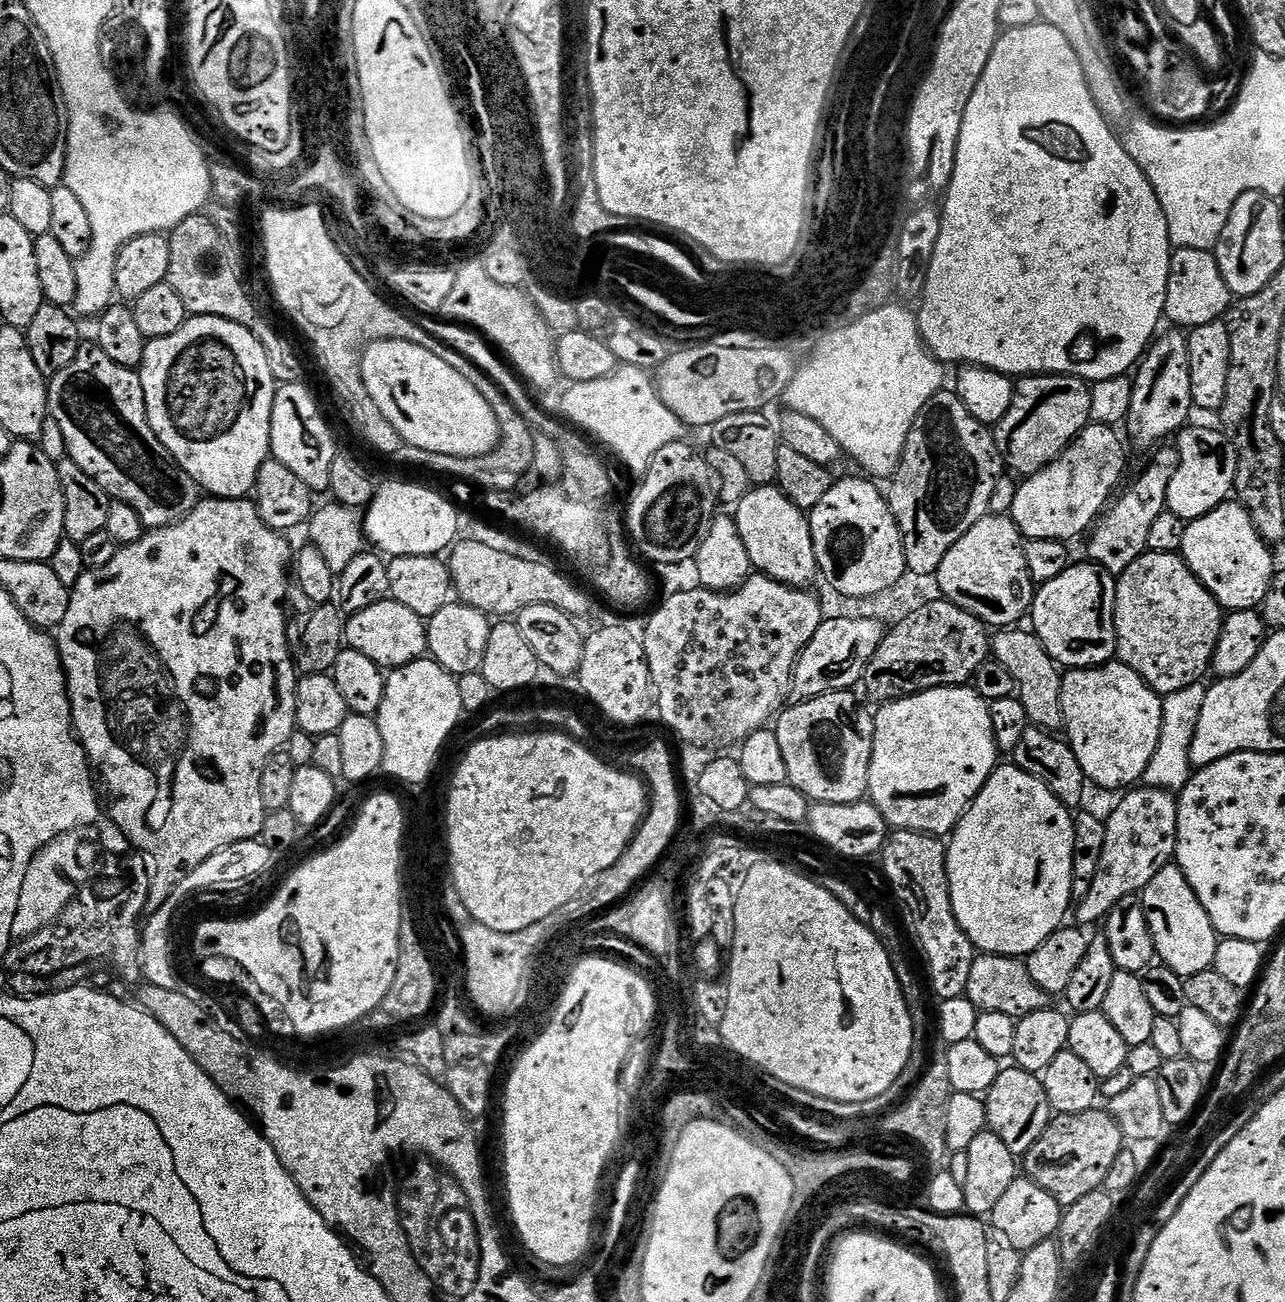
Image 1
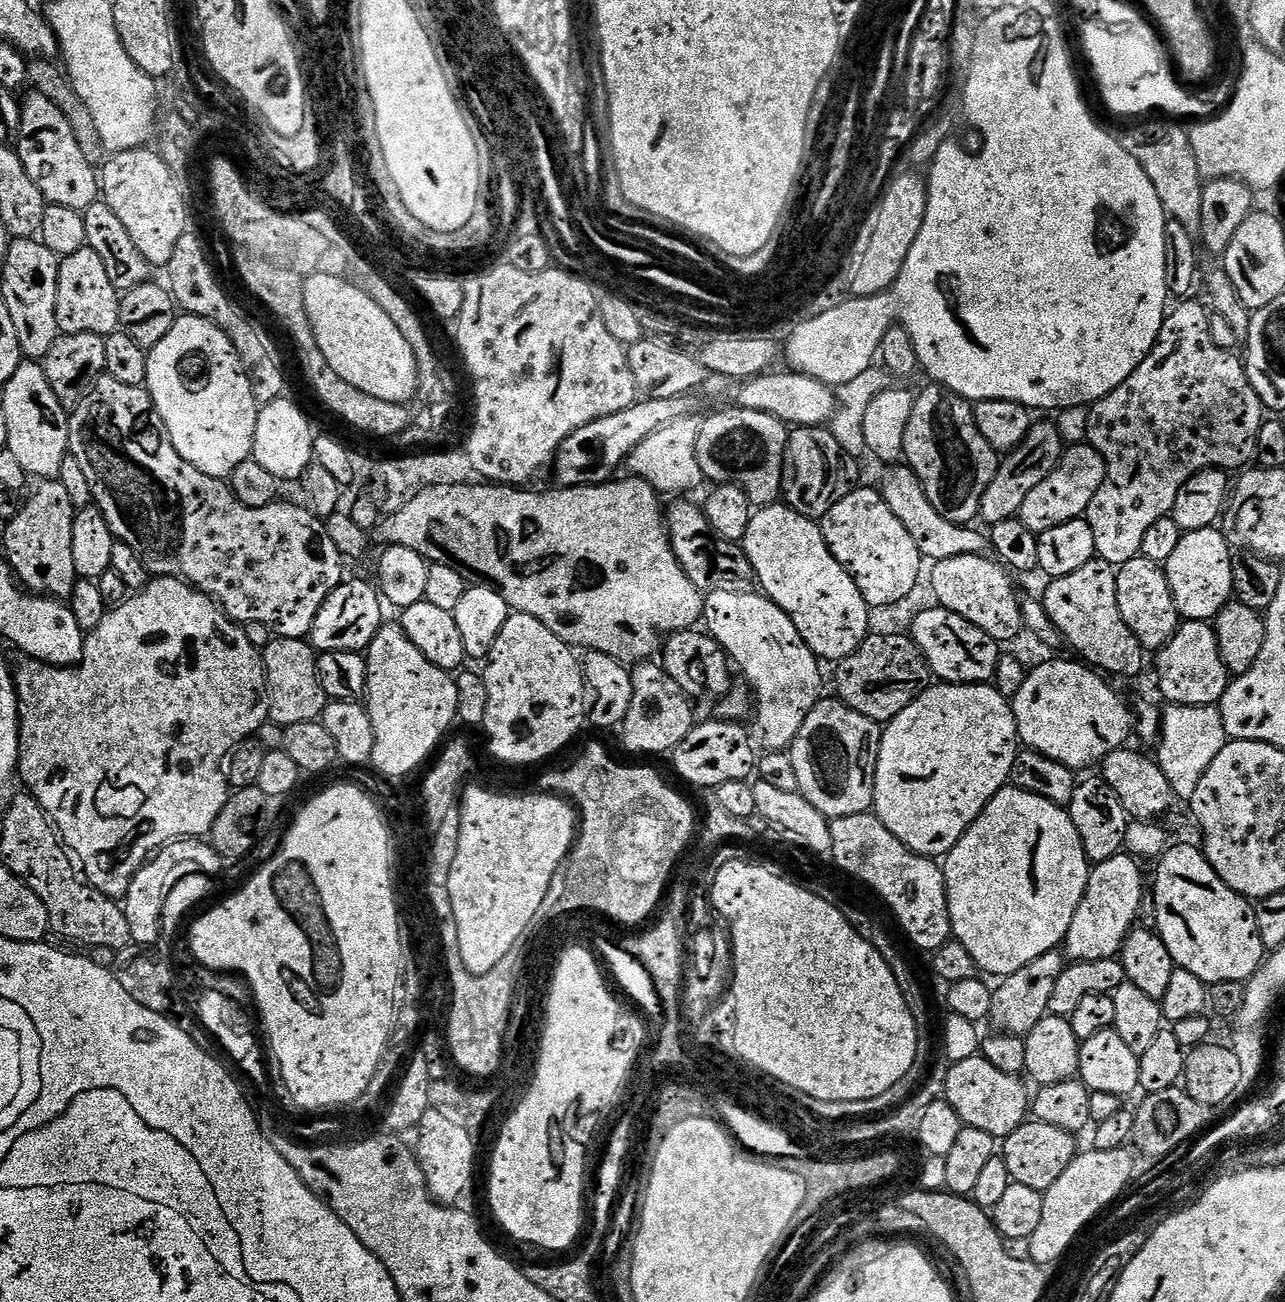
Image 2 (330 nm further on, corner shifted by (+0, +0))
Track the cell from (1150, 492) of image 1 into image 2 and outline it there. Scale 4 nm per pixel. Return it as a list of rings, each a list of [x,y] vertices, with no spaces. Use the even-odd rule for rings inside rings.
[[[1181,299],[1177,303],[1180,305],[1165,315],[1159,340],[1134,374],[1088,409],[1087,443],[1100,451],[1108,469],[1102,486],[1098,486],[1098,494],[1094,494],[1094,502],[1090,502],[1086,519],[1094,534],[1097,557],[1113,566],[1140,555],[1146,530],[1150,530],[1158,518],[1171,513],[1178,490],[1182,490],[1190,478],[1209,470],[1243,469],[1256,460],[1258,434],[1266,419],[1264,403],[1248,380],[1243,359],[1235,356],[1235,351],[1214,342],[1209,309],[1192,299]]]

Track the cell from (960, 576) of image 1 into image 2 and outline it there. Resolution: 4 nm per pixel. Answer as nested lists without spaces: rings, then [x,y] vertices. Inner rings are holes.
[[[962,554],[958,558],[938,560],[934,569],[934,591],[939,607],[954,614],[962,614],[966,622],[974,622],[974,626],[986,630],[990,638],[1005,642],[1025,631],[1024,619],[1020,613],[1022,600],[1016,597],[1009,569],[995,559],[988,559],[987,555]]]

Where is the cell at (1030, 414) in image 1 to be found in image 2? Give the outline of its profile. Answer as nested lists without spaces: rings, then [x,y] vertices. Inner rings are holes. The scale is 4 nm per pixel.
[[[1044,420],[1041,424],[1040,421],[1033,423],[1028,437],[1001,459],[994,482],[990,482],[986,494],[982,494],[979,519],[985,520],[988,526],[1013,519],[1019,513],[1022,502],[1026,502],[1026,494],[1030,494],[1038,482],[1046,482],[1046,478],[1050,478],[1065,451],[1066,443],[1056,422]]]

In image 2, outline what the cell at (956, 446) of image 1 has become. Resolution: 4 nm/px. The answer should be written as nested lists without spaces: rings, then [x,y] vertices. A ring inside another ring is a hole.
[[[935,382],[919,390],[913,404],[913,413],[906,425],[903,459],[912,469],[930,498],[930,506],[955,524],[973,523],[980,515],[982,494],[994,482],[1000,469],[1001,457],[996,449],[982,438],[976,425],[973,405]]]

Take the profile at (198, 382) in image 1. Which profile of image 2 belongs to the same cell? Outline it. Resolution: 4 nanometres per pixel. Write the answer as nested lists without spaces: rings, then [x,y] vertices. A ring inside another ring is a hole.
[[[180,314],[174,326],[170,326],[170,334],[166,334],[158,346],[147,349],[147,354],[146,387],[158,414],[162,414],[162,422],[166,422],[174,450],[178,450],[190,466],[202,470],[202,474],[210,474],[210,478],[224,480],[231,477],[232,472],[251,457],[258,405],[248,373],[244,371],[244,363],[240,361],[230,338],[226,338],[224,331],[208,320]]]

